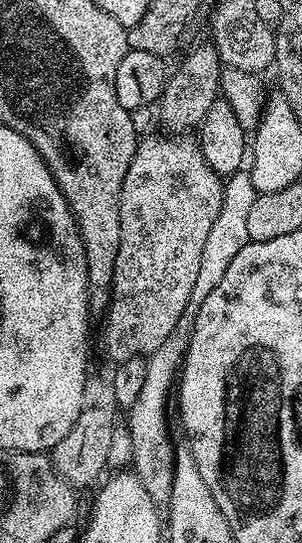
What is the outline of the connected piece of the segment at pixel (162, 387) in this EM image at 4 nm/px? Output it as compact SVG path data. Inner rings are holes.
M247 170L237 171L228 177L225 182L223 208L216 217L211 231L203 244L202 259L199 260L198 279L191 290L191 298L184 308L183 314L176 321L176 326L171 334L155 348L155 352L147 358L147 376L143 379L143 389L135 404L127 407L127 425L131 436L131 448L133 449L132 469L137 479L147 488L147 496L158 504L168 503L171 492L171 480L173 479L173 456L175 442L169 439L169 393L175 390L175 381L183 360L185 349L189 345L190 333L193 331L195 317L198 316L203 301L211 294L212 289L223 280L227 267L231 260L249 242L247 236L247 217L251 207L257 199L258 192L250 180Z

